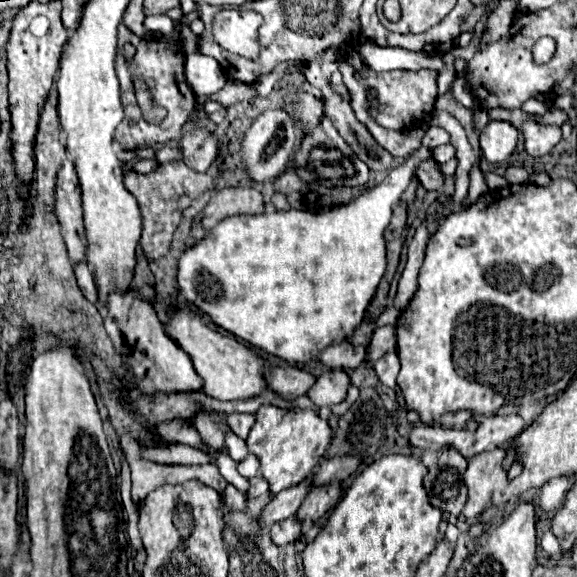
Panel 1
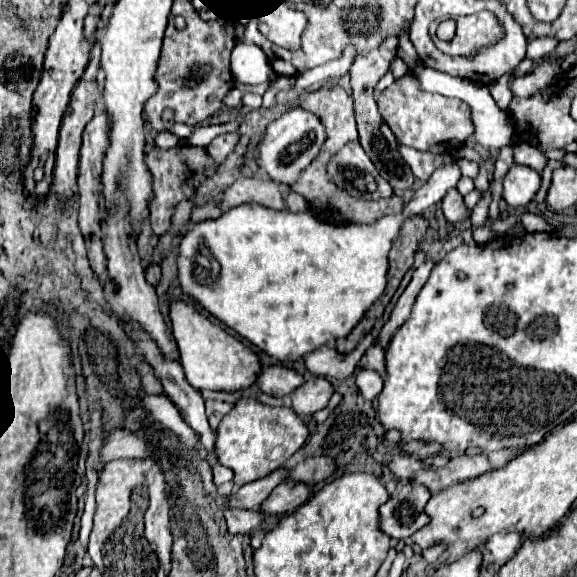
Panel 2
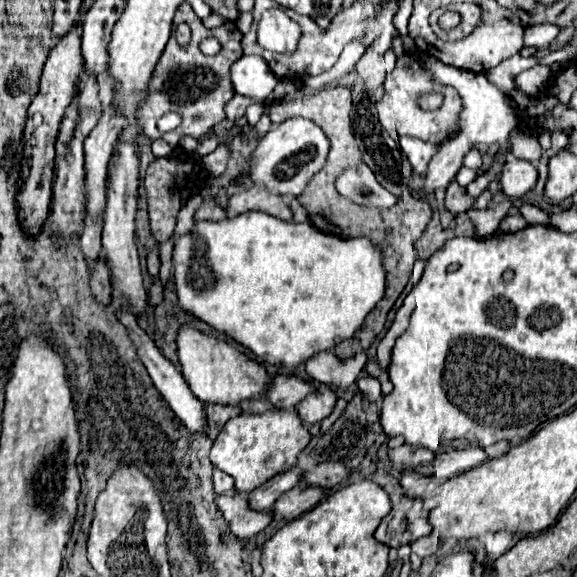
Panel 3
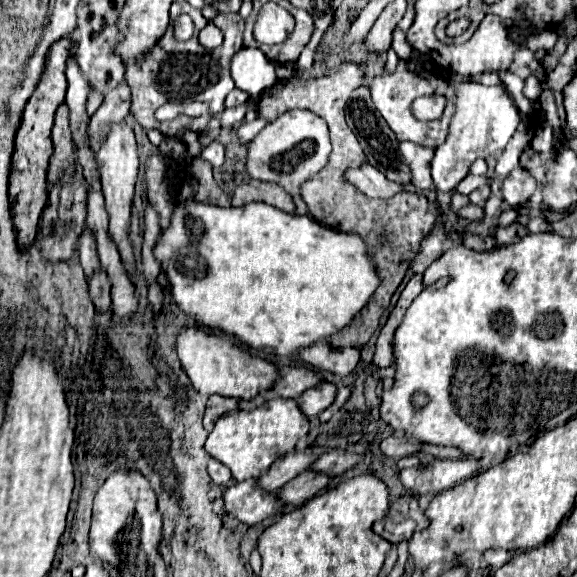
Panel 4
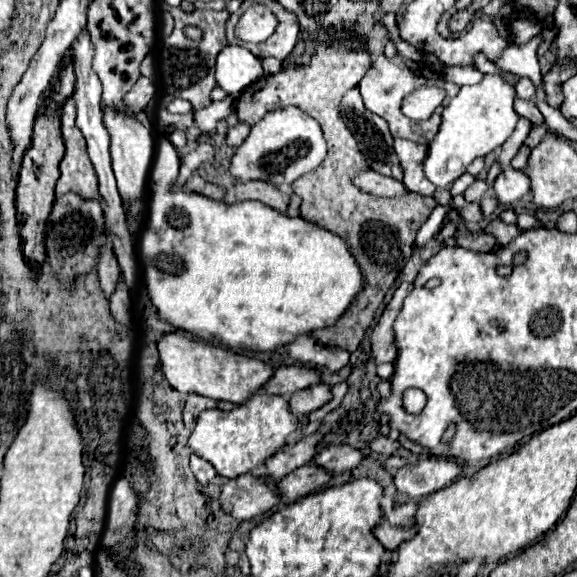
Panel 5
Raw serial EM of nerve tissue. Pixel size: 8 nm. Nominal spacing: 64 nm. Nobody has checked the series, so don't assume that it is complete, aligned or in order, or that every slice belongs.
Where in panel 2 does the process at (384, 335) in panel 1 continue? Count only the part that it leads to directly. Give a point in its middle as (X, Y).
(375, 359)

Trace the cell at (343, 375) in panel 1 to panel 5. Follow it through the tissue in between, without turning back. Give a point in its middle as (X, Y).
(303, 404)

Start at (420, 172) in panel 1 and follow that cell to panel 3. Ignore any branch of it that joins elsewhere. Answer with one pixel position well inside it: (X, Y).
(457, 201)

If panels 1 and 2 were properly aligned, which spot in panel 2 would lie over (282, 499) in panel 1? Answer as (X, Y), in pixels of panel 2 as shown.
(241, 494)

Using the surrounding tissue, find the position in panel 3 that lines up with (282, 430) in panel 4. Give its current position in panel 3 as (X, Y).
(283, 439)

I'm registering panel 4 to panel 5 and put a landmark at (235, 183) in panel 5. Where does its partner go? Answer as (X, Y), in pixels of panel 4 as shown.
(246, 184)

